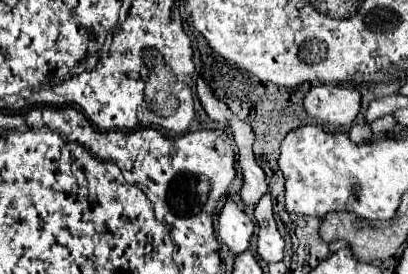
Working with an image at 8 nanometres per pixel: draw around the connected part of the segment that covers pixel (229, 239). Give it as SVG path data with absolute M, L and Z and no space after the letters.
M227 200L223 210L219 212L219 236L233 254L241 254L243 250L247 250L253 228L255 226L245 210L233 200Z

